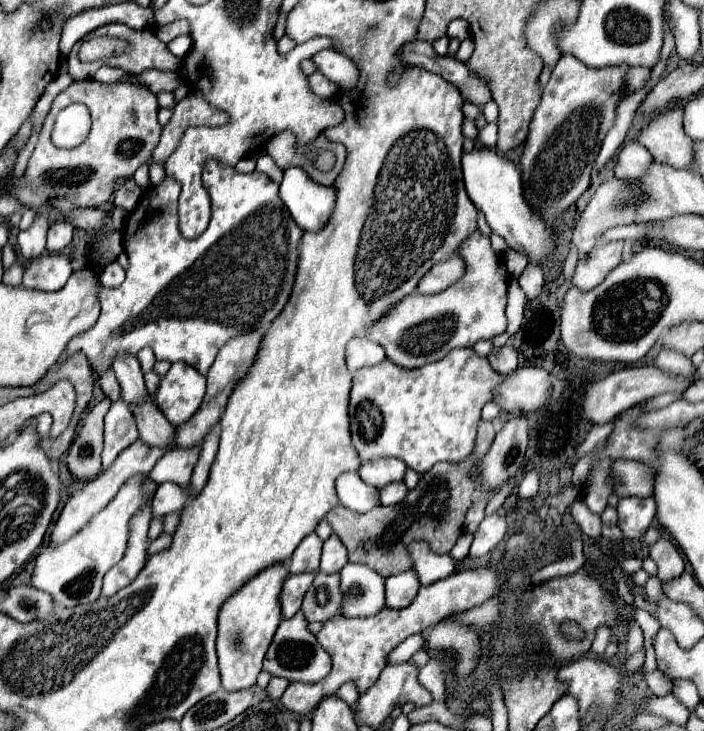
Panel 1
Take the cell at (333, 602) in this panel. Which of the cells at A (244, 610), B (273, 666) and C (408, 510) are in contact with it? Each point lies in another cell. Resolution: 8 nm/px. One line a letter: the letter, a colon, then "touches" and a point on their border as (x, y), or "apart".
A: apart
B: touches (304, 616)
C: apart

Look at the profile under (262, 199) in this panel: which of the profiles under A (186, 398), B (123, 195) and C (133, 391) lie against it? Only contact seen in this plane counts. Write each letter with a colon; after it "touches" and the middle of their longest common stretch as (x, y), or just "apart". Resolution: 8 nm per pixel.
A: touches (190, 365)
B: touches (138, 202)
C: touches (120, 354)

